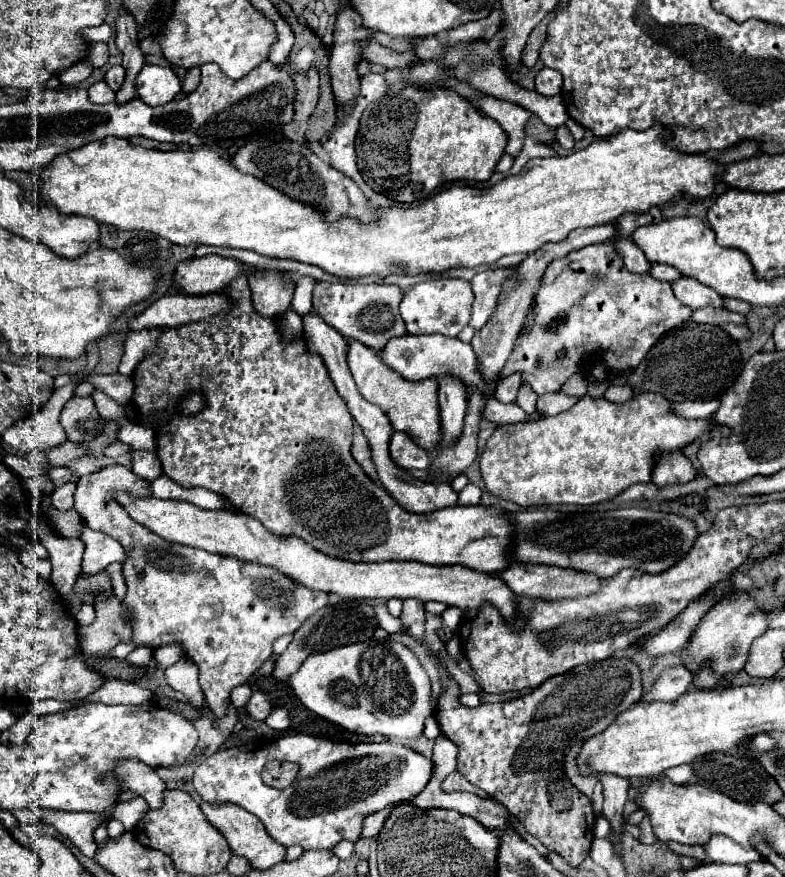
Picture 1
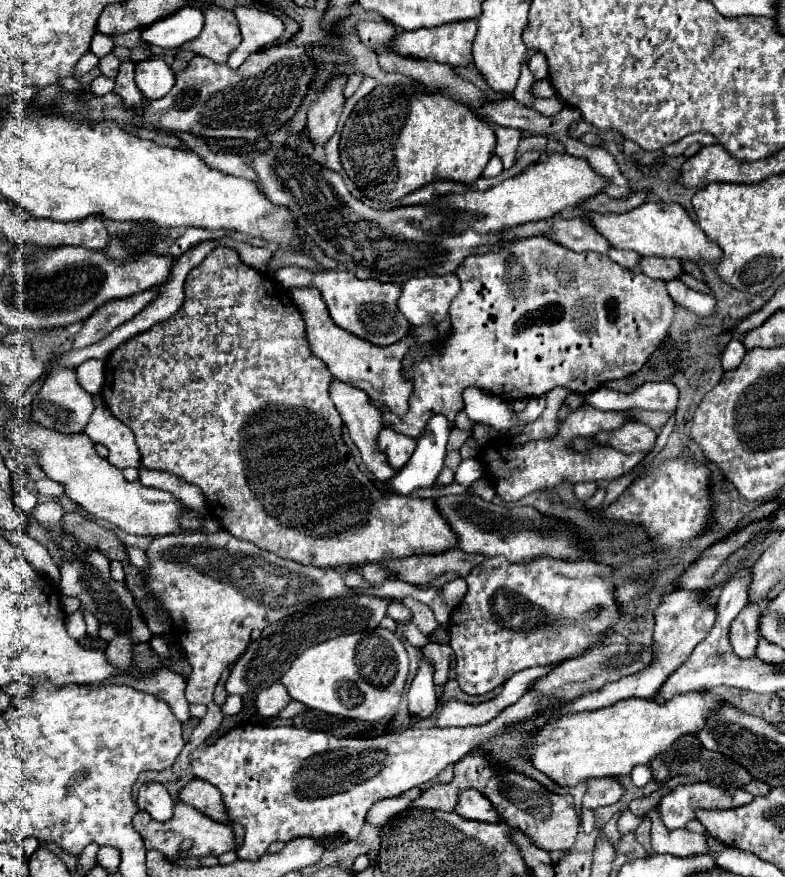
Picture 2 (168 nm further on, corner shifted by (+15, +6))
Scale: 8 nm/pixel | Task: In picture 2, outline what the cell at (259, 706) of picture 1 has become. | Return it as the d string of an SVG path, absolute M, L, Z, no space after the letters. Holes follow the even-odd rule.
M274 682L272 686L260 690L254 698L254 706L258 714L266 718L274 718L288 702L290 702L290 696L280 682Z

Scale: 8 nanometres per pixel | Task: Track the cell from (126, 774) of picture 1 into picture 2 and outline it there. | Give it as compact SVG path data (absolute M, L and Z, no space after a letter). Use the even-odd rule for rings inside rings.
M146 782L138 792L138 810L148 812L154 820L170 820L174 798L160 782Z

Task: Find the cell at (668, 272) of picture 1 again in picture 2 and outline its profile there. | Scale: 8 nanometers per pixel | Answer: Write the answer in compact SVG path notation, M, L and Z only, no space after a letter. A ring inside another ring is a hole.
M618 248L610 250L610 252L608 252L608 256L610 256L616 264L624 266L626 270L634 270L634 268L640 264L640 258L642 258L640 254L632 252L632 250L618 250Z

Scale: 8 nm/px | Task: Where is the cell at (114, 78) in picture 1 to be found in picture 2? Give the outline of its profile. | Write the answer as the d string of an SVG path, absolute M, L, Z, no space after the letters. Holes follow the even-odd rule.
M108 54L108 56L100 58L98 68L100 68L102 76L106 76L106 78L116 78L116 74L118 74L118 64L120 64L120 60L118 60L114 54Z

